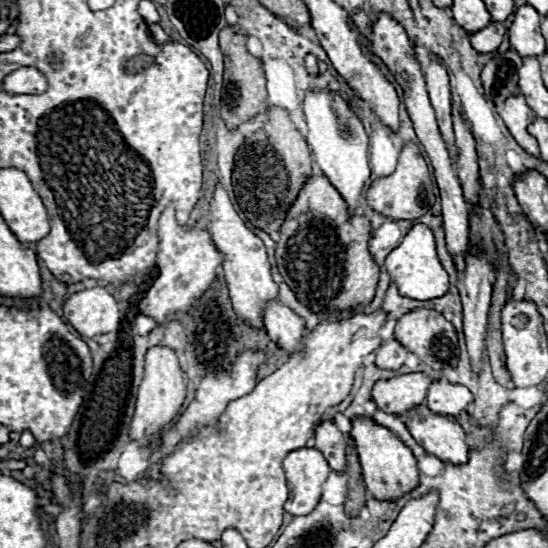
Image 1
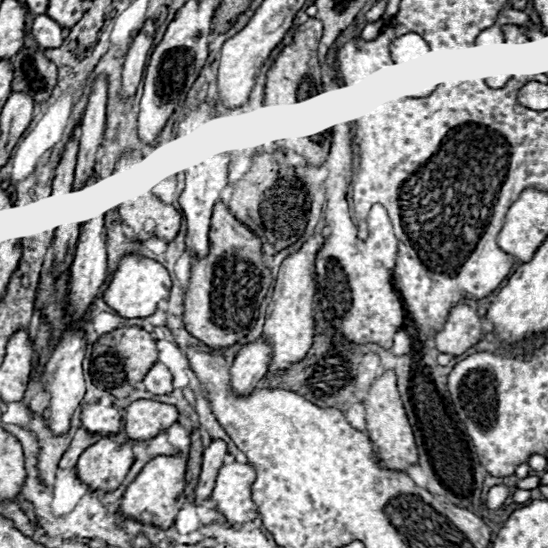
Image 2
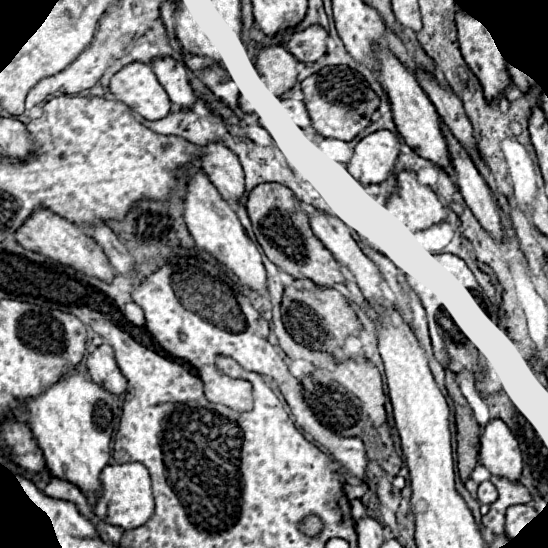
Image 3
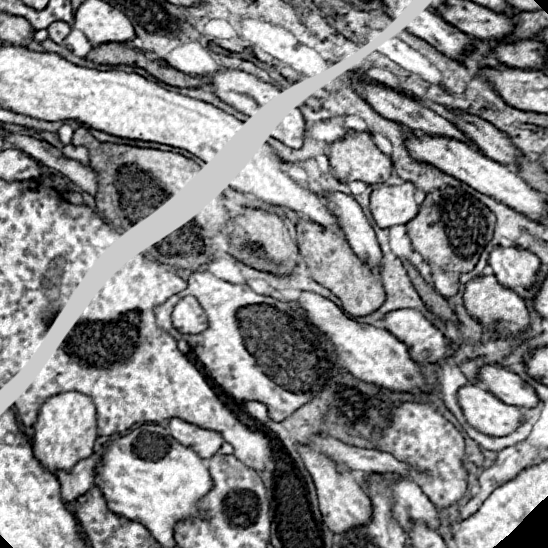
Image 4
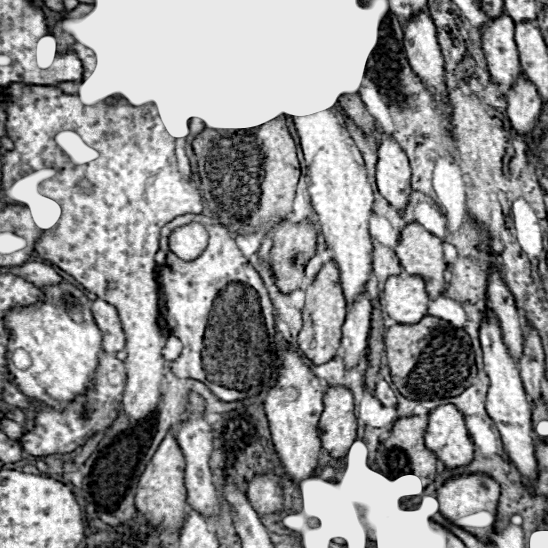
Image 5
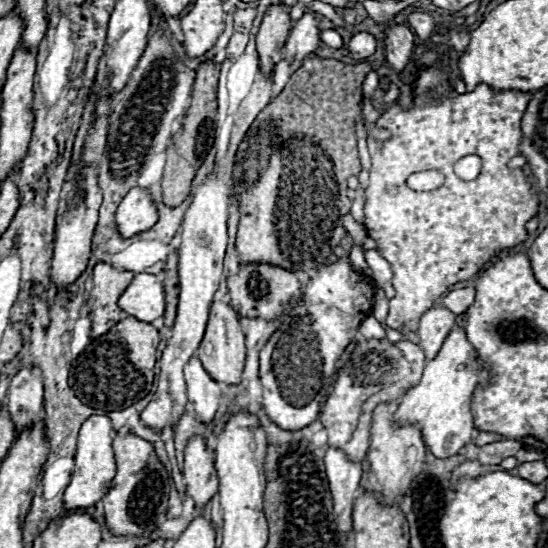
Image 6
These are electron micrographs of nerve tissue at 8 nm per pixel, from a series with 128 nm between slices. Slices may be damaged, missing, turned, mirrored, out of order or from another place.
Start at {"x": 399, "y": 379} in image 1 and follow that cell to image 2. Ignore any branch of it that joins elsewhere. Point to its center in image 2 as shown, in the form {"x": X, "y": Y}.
{"x": 145, "y": 420}

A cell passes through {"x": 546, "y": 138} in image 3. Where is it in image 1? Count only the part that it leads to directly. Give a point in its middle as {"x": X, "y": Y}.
{"x": 518, "y": 116}

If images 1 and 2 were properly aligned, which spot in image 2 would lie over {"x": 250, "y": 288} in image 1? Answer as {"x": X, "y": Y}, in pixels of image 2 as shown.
{"x": 300, "y": 299}

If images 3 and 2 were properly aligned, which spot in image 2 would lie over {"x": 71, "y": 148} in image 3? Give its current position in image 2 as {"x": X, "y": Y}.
{"x": 312, "y": 505}

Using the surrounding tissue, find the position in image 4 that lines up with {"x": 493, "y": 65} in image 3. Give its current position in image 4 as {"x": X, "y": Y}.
{"x": 486, "y": 70}

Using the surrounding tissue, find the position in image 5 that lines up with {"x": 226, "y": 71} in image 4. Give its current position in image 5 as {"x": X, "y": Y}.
{"x": 384, "y": 109}

